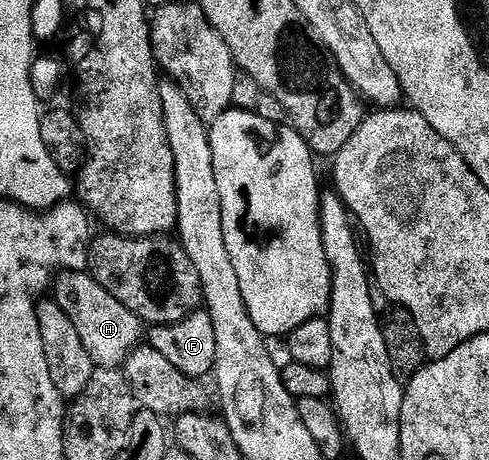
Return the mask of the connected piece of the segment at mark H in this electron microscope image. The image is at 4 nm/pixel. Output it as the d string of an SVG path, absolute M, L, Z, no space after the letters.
M59 271L52 281L52 299L58 303L60 310L64 310L64 314L68 314L68 318L72 318L72 326L76 326L80 333L88 358L92 358L95 368L121 369L134 349L143 343L142 319L128 310L124 302L116 302L116 298L112 298L112 294L108 294L108 290L104 290L89 271Z

